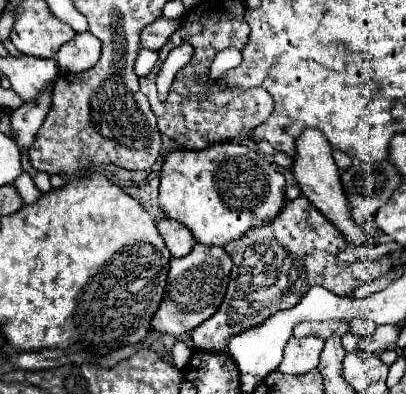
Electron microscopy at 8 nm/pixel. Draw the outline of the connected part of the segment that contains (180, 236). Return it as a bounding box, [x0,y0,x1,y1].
[156,218,196,258]

